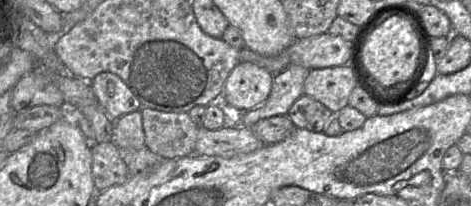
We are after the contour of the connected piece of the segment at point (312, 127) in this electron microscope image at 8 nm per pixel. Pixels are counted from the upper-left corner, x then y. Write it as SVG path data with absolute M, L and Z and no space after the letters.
M304 94L293 103L287 116L296 128L321 133L324 132L328 122L336 114L320 102Z

